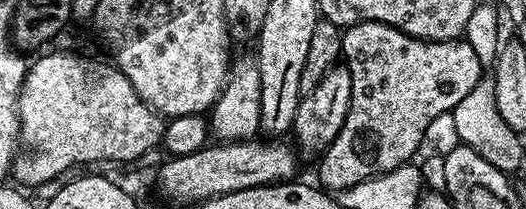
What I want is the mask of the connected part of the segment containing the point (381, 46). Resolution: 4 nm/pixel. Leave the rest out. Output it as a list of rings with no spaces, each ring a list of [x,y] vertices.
[[[364,21],[345,28],[344,59],[352,77],[352,101],[340,133],[330,142],[320,159],[321,186],[330,193],[340,193],[360,181],[411,162],[426,130],[441,115],[449,116],[454,107],[475,89],[484,74],[480,59],[468,42],[449,39],[443,43],[430,43],[427,39],[417,39],[380,21]]]

